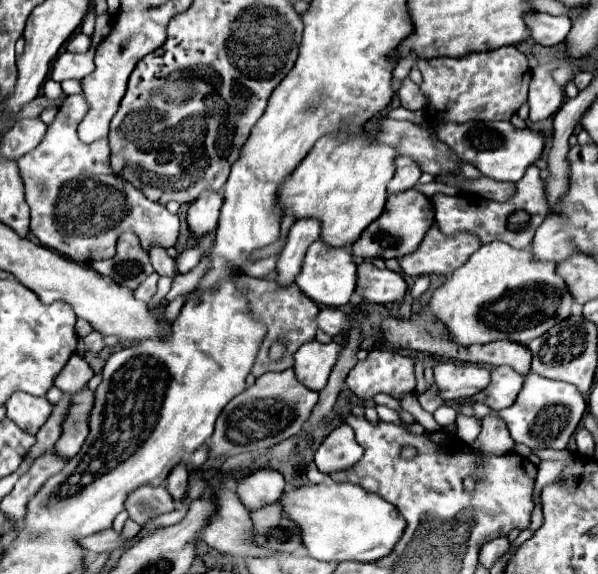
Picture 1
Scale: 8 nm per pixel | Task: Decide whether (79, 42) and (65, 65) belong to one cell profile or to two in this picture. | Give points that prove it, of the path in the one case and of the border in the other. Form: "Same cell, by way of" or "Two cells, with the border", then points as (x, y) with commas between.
Two cells, with the border (63, 49), (65, 51), (73, 53), (84, 53), (88, 51), (88, 48), (90, 48), (92, 44)

